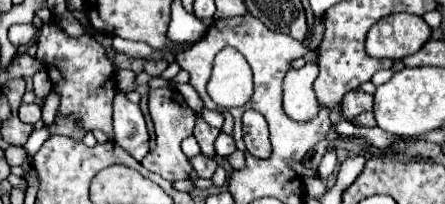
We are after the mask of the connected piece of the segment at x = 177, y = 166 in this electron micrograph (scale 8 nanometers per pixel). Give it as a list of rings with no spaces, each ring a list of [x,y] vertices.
[[[150,88],[150,92],[148,92],[148,108],[150,108],[150,116],[152,116],[154,130],[156,130],[156,148],[144,158],[144,166],[148,170],[154,170],[156,174],[160,174],[162,178],[166,178],[170,182],[186,180],[190,176],[192,166],[190,166],[186,154],[182,152],[180,142],[184,138],[192,136],[196,114],[186,104],[182,94],[172,90],[172,88]]]

